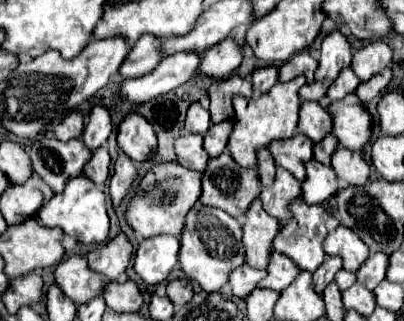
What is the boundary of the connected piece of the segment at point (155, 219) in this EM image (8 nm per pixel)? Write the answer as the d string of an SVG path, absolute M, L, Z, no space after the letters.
M177 161L173 163L157 163L151 171L135 183L135 195L127 207L127 223L139 233L143 239L155 235L175 235L179 237L185 227L185 215L201 197L201 173L181 167Z

